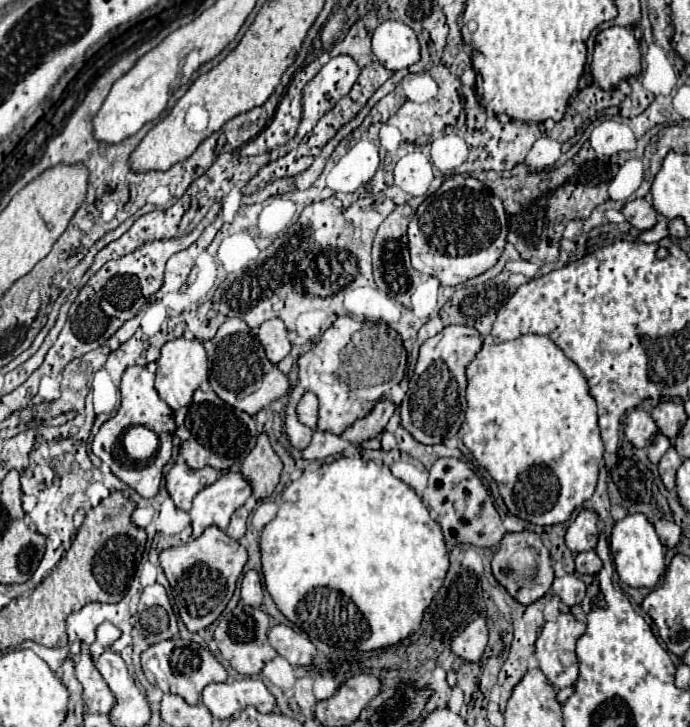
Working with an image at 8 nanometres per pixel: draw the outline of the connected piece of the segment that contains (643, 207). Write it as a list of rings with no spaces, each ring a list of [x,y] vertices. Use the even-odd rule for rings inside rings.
[[[636,198],[632,202],[628,202],[622,210],[622,214],[626,216],[626,220],[638,228],[640,232],[644,230],[652,230],[656,226],[656,210],[654,206],[646,200],[646,198]]]

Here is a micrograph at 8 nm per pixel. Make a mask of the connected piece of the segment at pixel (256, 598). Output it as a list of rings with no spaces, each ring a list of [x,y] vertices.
[[[248,570],[242,580],[242,602],[246,606],[262,606],[262,582],[256,570]]]

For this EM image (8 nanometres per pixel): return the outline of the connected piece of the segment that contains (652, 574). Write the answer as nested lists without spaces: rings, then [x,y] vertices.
[[[628,514],[626,518],[622,518],[614,524],[612,534],[610,534],[610,550],[614,556],[616,572],[618,572],[620,580],[628,586],[654,588],[666,570],[664,545],[660,542],[654,526],[646,520],[644,514]]]

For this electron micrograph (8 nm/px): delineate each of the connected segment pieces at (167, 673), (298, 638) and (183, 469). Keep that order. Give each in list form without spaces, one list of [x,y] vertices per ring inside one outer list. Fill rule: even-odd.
[[[170,638],[170,640],[158,642],[150,646],[146,652],[142,652],[142,672],[150,684],[158,686],[166,694],[182,696],[192,706],[200,704],[202,690],[208,684],[226,682],[228,678],[224,666],[206,648],[202,648],[192,640],[182,640],[182,638]]]
[[[276,624],[268,632],[268,642],[292,666],[310,666],[316,656],[316,646],[311,638],[304,631],[297,632],[286,624]]]
[[[176,462],[172,470],[166,474],[166,490],[170,498],[174,500],[176,508],[180,510],[190,510],[192,508],[192,498],[206,486],[218,480],[218,470],[212,466],[204,466],[200,470],[192,470],[184,462]]]

